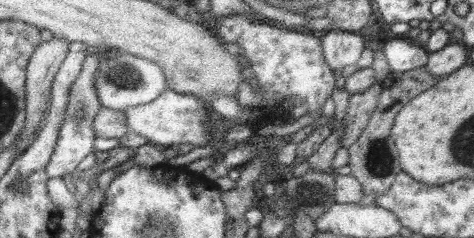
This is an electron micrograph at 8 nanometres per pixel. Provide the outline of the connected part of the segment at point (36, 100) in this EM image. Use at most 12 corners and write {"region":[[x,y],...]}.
{"region":[[41,41],[25,67],[24,126],[16,157],[42,120],[69,41]]}

